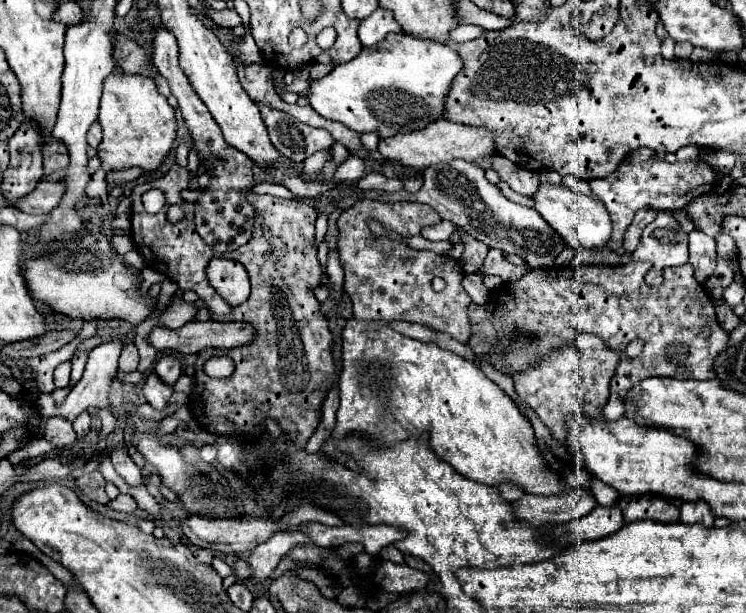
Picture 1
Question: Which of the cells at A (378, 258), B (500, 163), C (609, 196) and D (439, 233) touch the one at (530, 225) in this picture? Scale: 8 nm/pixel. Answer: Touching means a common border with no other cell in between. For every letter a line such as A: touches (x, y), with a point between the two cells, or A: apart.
A: touches (432, 208)
B: touches (479, 165)
C: apart
D: touches (450, 221)

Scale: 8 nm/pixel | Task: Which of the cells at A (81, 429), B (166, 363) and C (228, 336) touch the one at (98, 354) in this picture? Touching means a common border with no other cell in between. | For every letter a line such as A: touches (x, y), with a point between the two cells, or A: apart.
A: touches (80, 413)
B: apart
C: apart

